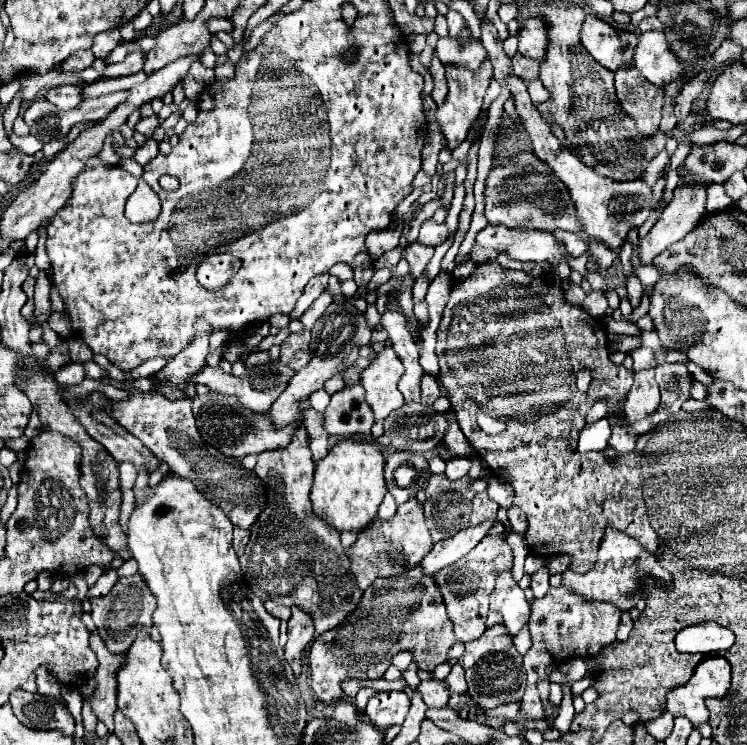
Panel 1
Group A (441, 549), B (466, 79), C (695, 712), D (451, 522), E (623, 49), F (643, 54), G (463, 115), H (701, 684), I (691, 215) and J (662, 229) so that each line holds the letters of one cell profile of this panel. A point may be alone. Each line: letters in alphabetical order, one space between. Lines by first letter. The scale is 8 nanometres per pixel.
A
B G
C H
D
E
F
I J

